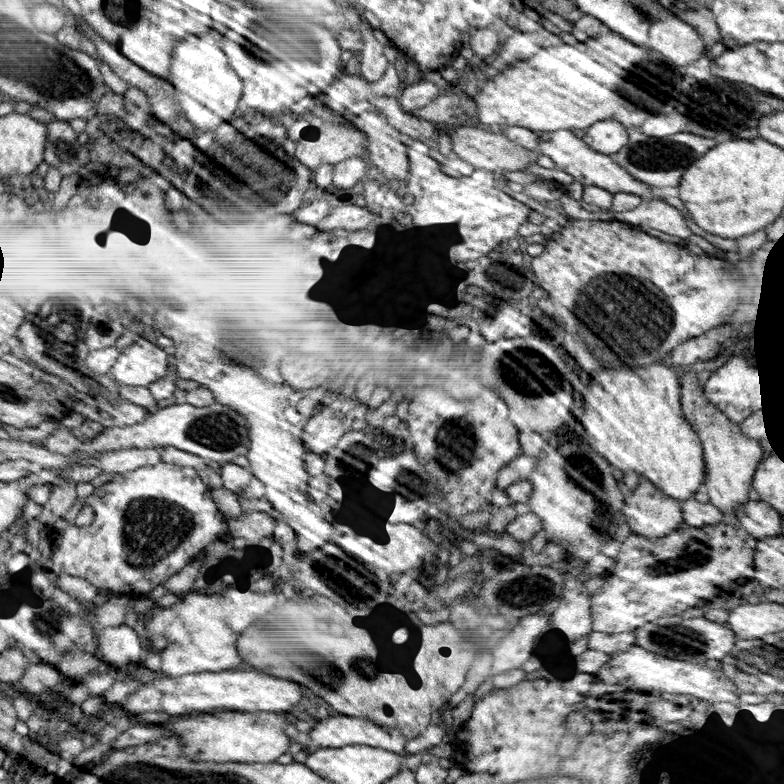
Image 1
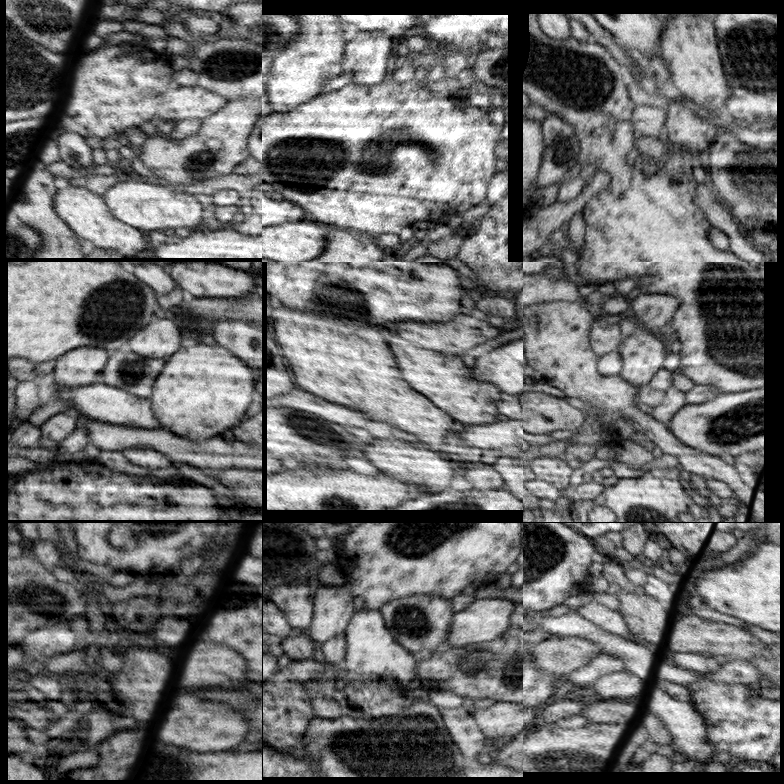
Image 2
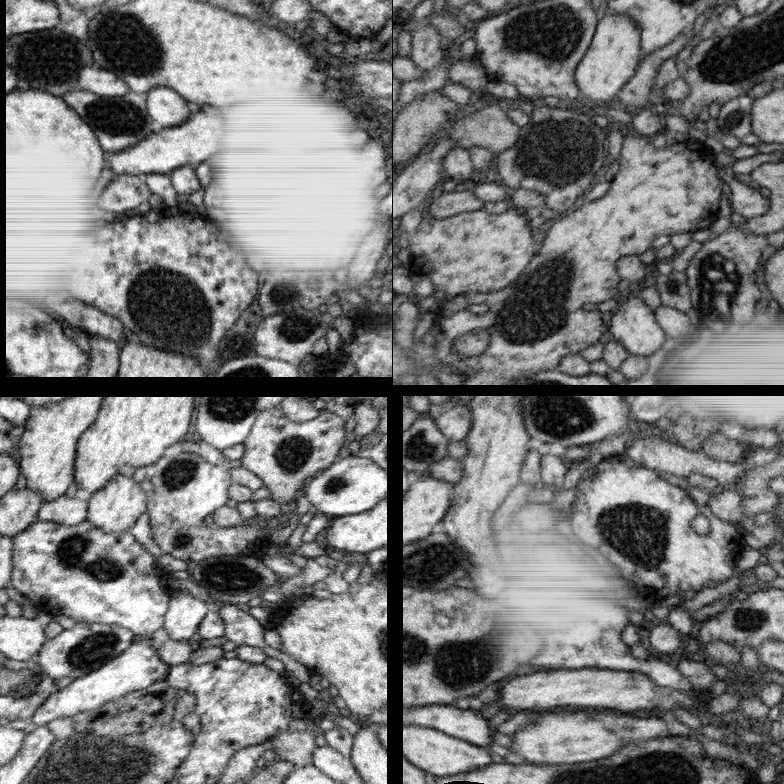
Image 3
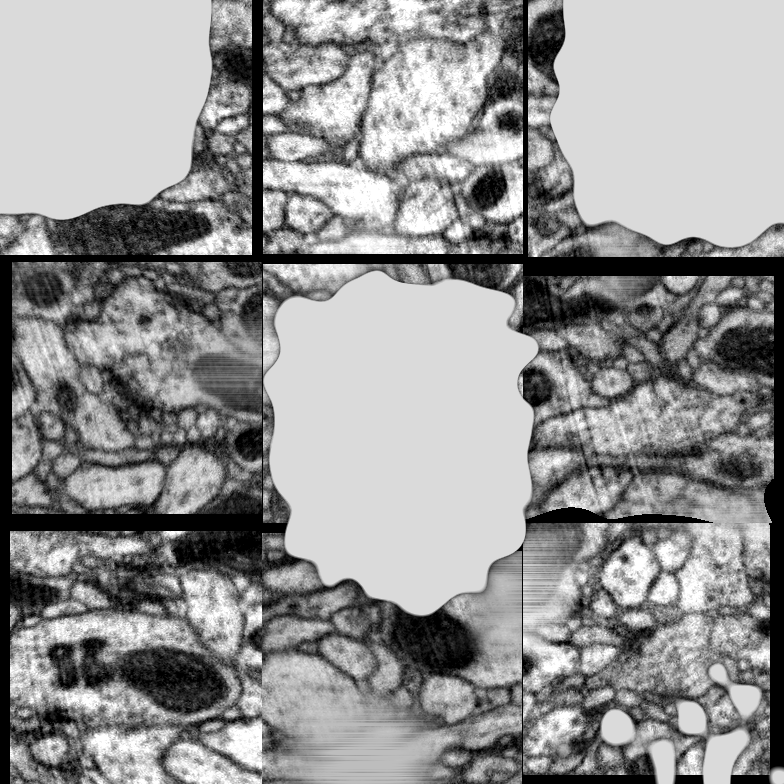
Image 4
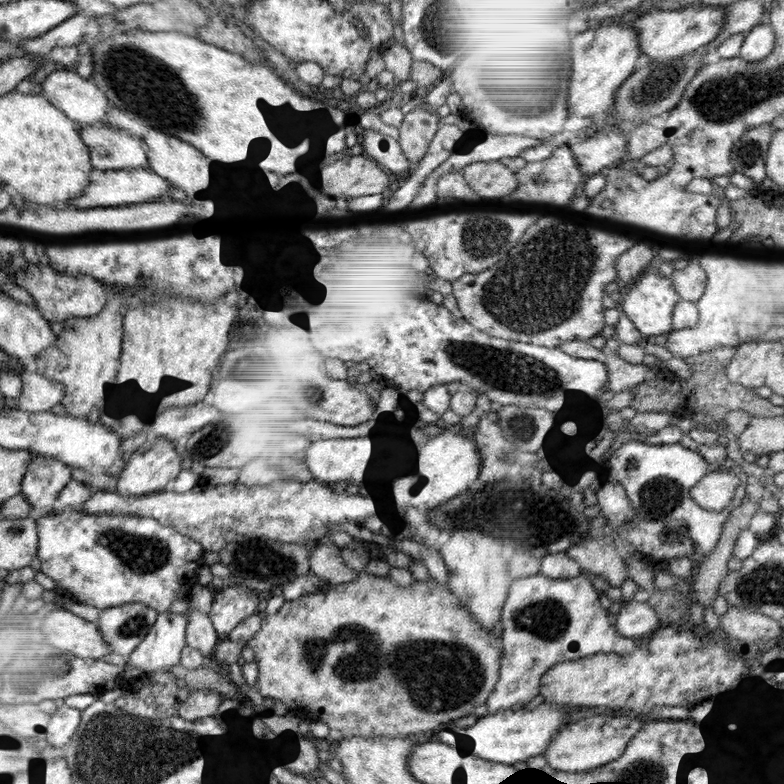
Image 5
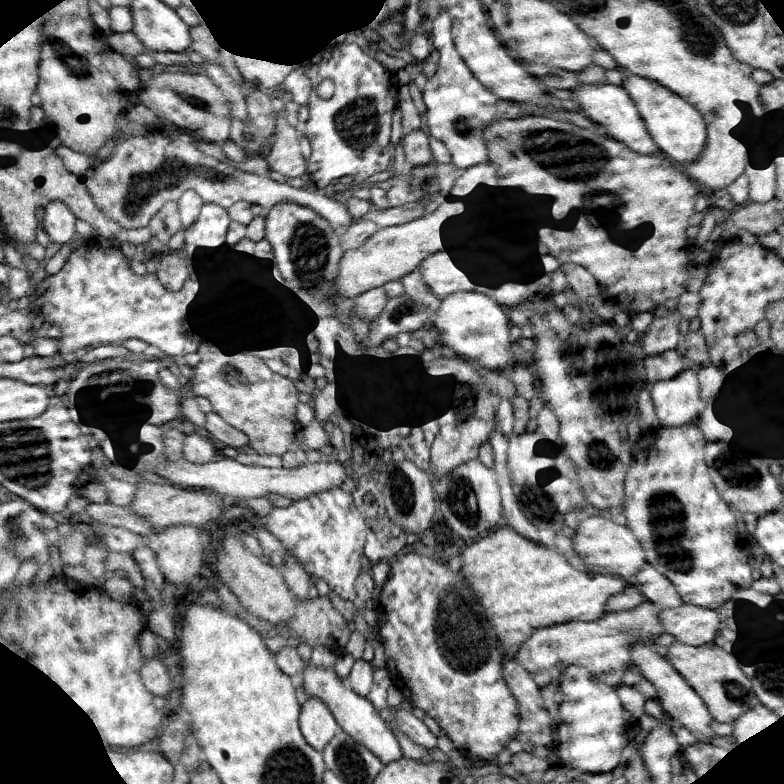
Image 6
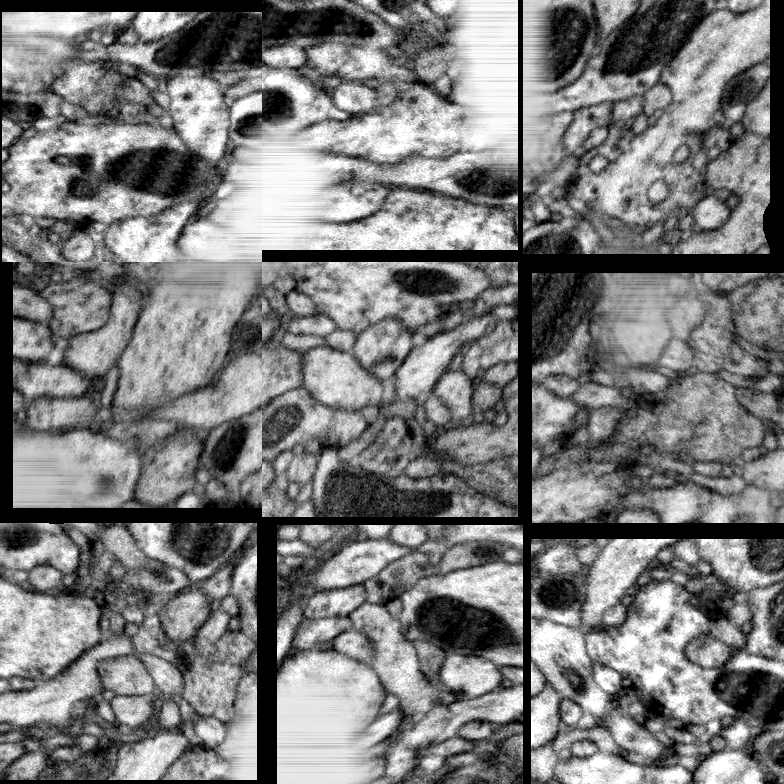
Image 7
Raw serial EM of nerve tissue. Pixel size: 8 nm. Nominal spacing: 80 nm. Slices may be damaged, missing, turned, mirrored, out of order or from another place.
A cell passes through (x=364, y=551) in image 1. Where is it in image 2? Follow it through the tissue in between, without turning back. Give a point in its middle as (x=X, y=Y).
(x=81, y=210)

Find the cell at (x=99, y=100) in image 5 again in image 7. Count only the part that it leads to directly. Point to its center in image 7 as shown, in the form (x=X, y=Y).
(x=353, y=643)

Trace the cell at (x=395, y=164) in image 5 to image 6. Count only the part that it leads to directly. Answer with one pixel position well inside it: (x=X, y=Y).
(x=177, y=547)

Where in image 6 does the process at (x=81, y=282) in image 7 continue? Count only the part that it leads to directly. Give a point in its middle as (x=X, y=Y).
(x=536, y=727)

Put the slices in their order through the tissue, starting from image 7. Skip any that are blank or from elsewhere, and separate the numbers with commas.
7, 4, 5, 2, 6, 3, 1

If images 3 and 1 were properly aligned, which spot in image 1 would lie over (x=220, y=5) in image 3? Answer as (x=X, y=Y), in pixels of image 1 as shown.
(x=542, y=45)

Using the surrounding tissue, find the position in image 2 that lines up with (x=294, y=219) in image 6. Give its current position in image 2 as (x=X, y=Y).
(x=688, y=434)

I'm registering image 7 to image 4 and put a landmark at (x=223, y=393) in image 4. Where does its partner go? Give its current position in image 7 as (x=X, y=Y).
(x=747, y=705)

